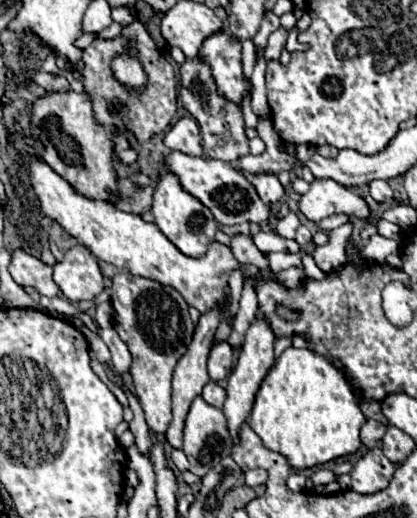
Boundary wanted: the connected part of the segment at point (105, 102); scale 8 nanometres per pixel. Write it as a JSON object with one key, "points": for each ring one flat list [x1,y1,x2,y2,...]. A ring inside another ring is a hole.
{"points":[[134,22,132,26,128,26,128,30,122,30,122,36,116,40,94,40,86,48,86,54,94,54,94,74,86,72,86,80,82,84,88,90,88,94,92,94,92,104,96,106,96,118,100,118,100,122,104,122,104,126,126,128,128,132,132,132,138,138,138,142,146,142,148,138,152,138,168,128,170,120,176,114,178,80,176,80,174,68,158,52,154,40,150,38,150,34,146,32,142,22],[126,38,134,40,134,52,144,62,144,68,148,74,148,86,140,98,128,94,128,90,124,90,124,86,116,86,116,80,112,78,112,72,110,72,112,54,124,50]]}

